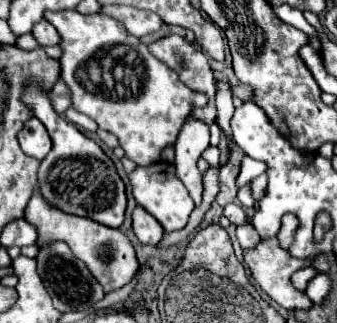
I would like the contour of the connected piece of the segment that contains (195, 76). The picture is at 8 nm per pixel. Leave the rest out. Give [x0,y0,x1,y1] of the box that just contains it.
[149,34,217,126]

